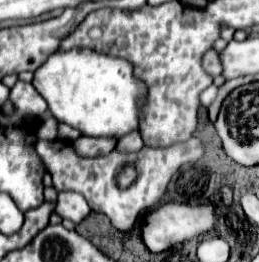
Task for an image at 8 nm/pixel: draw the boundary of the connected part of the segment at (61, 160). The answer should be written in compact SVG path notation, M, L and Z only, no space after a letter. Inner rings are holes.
M191 138L189 142L185 140L181 144L173 144L169 148L143 146L139 152L113 150L111 154L97 156L97 158L77 156L73 144L65 142L65 140L53 140L53 142L39 140L35 150L41 156L41 160L45 162L57 192L73 190L73 192L83 194L93 212L109 216L113 226L123 230L123 232L133 228L133 224L141 212L157 206L157 202L161 200L161 196L167 190L169 180L179 170L179 166L193 164L203 156L203 144L197 138ZM123 166L133 166L137 170L137 180L129 188L119 188L115 182L115 176Z

